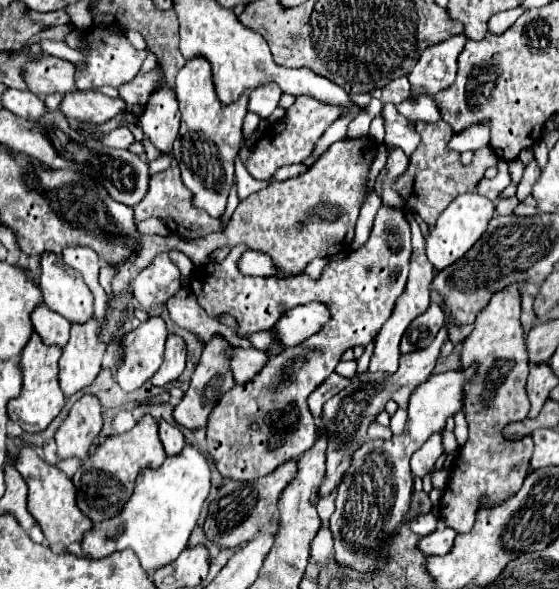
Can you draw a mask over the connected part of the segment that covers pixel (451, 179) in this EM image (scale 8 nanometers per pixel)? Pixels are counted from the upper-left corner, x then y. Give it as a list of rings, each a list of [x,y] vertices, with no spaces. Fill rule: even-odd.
[[[424,122],[416,124],[416,130],[422,136],[420,146],[416,148],[416,152],[410,156],[410,166],[406,170],[406,174],[398,180],[396,190],[398,194],[406,200],[406,204],[420,214],[420,218],[426,224],[436,224],[438,216],[442,214],[442,210],[460,194],[472,192],[474,190],[474,182],[472,182],[472,170],[470,166],[462,166],[460,164],[460,154],[456,152],[446,152],[446,144],[452,138],[452,128],[446,122],[434,122],[432,128],[426,128]]]

